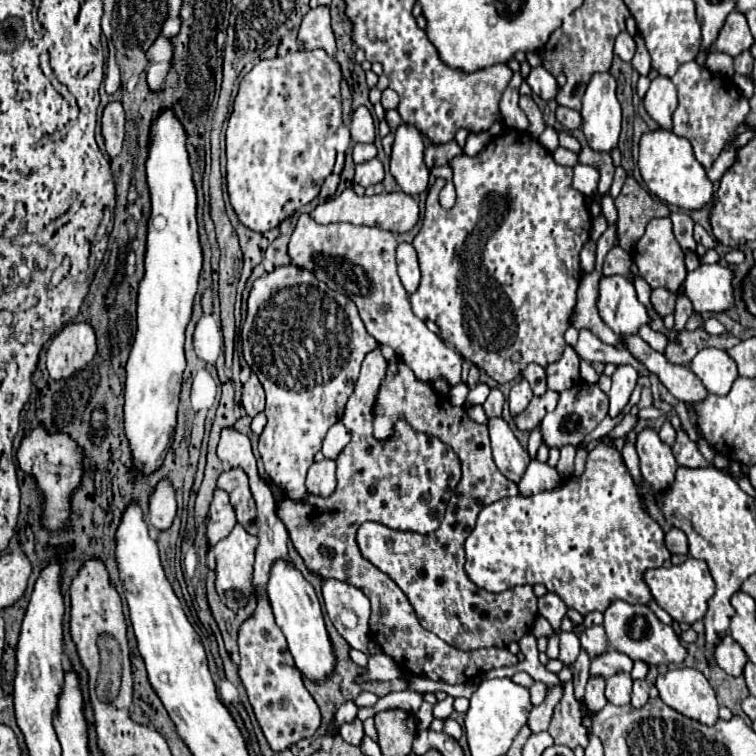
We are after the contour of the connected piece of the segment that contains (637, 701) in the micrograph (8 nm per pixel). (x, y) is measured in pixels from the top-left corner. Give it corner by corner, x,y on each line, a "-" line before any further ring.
633,680
633,694
631,694
631,704
635,708
641,708
649,700
649,682
647,680

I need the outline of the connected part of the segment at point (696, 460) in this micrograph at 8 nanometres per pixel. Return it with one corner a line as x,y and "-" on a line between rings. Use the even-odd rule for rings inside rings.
677,430
677,442
673,446
673,454
677,458
677,464
679,466
685,466
685,468
703,468
707,466
709,462
701,456
699,448
695,442
689,440
689,436
683,432
683,430

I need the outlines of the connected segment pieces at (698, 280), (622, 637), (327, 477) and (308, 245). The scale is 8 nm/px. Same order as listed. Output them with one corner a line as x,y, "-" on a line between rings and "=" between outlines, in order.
701,264
695,272
689,272
685,282
685,296
693,302
693,310
703,312
727,312
735,304
733,294
733,270
721,264
=
623,600
613,602
605,612
603,622
609,638
609,646
617,652
629,656
631,660
641,660
649,666
669,666
669,664
681,664
687,656
687,650
681,646
679,636
675,630
667,624
663,624
647,606
643,604
629,604
=
335,460
315,462
307,474
307,490
313,496
331,496
335,490
=
309,214
299,216
289,240
291,262
309,270
331,290
337,290
353,300
367,332
379,340
379,344
391,346
399,360
413,370
417,380
433,384
437,378
445,378
449,386
455,386
461,382
463,358
411,312
409,294
397,276
395,250
395,234
387,230
355,226
349,222
317,224

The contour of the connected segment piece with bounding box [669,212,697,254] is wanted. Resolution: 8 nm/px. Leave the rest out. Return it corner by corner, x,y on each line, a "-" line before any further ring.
685,212
671,213
669,216
673,224
673,232
681,248
689,254
695,252
695,240
693,240
693,220

